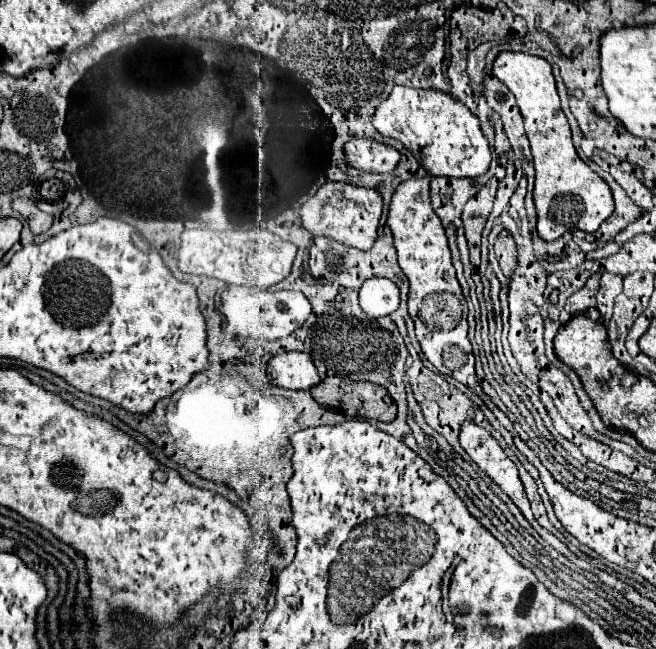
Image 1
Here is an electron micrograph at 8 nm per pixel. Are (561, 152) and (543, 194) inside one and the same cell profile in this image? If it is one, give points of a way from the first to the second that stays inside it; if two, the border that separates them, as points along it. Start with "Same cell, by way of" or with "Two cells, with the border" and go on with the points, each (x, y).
Same cell, by way of (541, 186)

